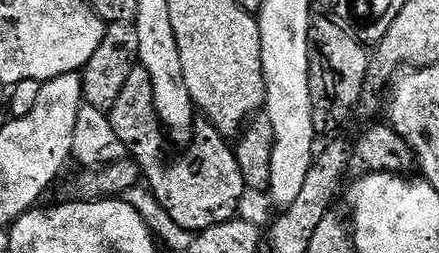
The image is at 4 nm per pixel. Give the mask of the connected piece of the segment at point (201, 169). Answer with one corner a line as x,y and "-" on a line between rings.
138,64
134,72
130,72
122,93
118,95
118,100
114,100
107,115
109,124
114,128
114,136
122,140
125,151
141,166
150,191
179,228
199,232
233,221
237,217
236,209
246,195
242,168
238,168
236,152
229,139
207,120
197,121
196,128
192,131
192,140
181,153
185,154
177,162
164,166
160,157
166,147
166,135
154,108
150,72
146,72
144,66

